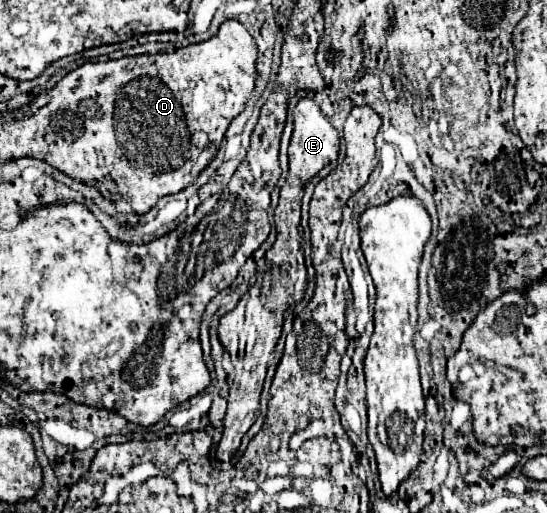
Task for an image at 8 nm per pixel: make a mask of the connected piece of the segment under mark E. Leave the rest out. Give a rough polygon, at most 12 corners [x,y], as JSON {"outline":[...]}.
{"outline":[[312,99],[294,107],[276,241],[220,319],[234,373],[216,449],[230,461],[260,413],[284,313],[302,301],[300,199],[338,157]]}

